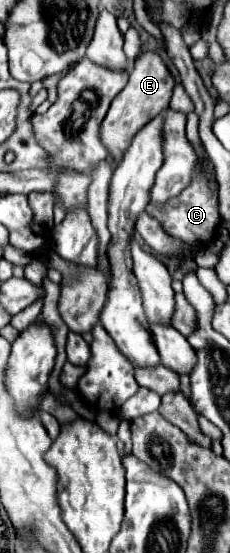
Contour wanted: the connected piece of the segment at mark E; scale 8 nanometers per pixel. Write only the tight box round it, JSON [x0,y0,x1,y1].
[101,51,175,161]

